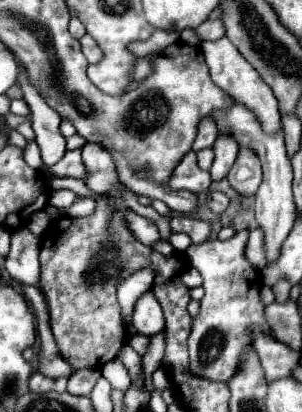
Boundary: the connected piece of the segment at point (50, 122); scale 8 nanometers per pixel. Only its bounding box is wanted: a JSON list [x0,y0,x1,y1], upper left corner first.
[18,66,66,166]

